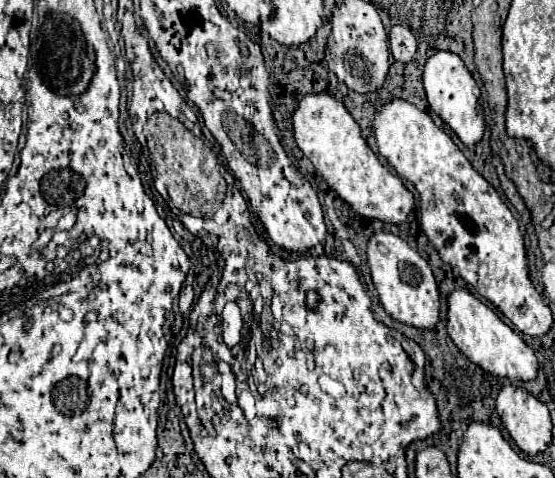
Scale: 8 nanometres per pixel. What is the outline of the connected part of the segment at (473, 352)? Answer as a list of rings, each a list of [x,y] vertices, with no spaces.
[[[458,287],[448,293],[448,335],[454,341],[454,345],[460,349],[462,355],[466,355],[472,363],[482,367],[484,371],[496,375],[496,377],[508,377],[508,379],[522,379],[530,381],[536,377],[538,361],[534,351],[522,341],[518,333],[514,333],[488,305],[484,305],[480,299],[476,299],[466,287]]]

